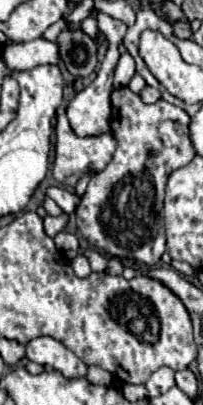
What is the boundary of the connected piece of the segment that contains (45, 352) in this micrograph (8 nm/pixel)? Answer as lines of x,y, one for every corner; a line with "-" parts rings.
41,336
27,344
27,358
41,366
51,366
59,370
65,378
83,378
87,376
87,366
67,350
59,340

